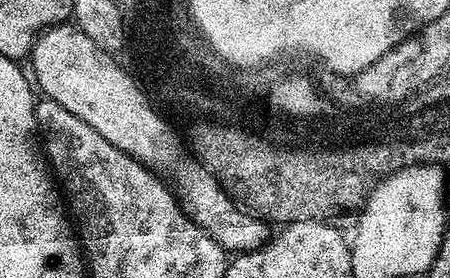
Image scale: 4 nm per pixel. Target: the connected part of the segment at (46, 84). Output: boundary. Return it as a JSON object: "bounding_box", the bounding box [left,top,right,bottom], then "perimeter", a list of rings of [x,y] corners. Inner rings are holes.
{"bounding_box":[28,21,267,253],"perimeter":[[[67,21],[57,27],[47,27],[34,42],[34,50],[28,59],[34,62],[32,79],[37,90],[42,90],[41,94],[45,98],[55,99],[64,105],[68,113],[92,125],[92,129],[96,129],[100,137],[112,141],[116,149],[128,153],[146,167],[159,172],[170,171],[182,210],[228,253],[255,251],[267,242],[267,224],[259,216],[235,203],[219,187],[218,178],[211,175],[205,166],[191,161],[182,167],[178,160],[179,136],[170,132],[169,125],[162,120],[165,118],[159,112],[143,102],[144,93],[135,90],[135,76],[129,70],[126,72],[114,60],[117,58],[111,52],[101,51],[96,41],[92,41],[92,37],[88,37],[81,26],[73,27],[72,24]]]}

